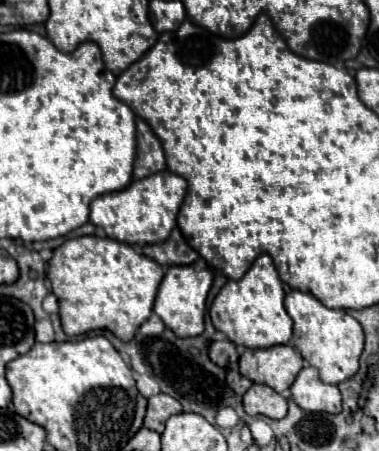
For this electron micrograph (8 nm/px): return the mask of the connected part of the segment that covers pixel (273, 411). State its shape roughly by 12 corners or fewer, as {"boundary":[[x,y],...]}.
{"boundary":[[252,384],[244,394],[250,416],[280,420],[288,402],[270,386]]}

